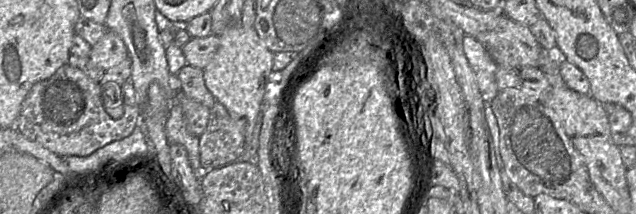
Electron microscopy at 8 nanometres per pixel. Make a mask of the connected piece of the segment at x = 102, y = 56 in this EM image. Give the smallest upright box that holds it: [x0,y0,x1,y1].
[89,30,129,71]

